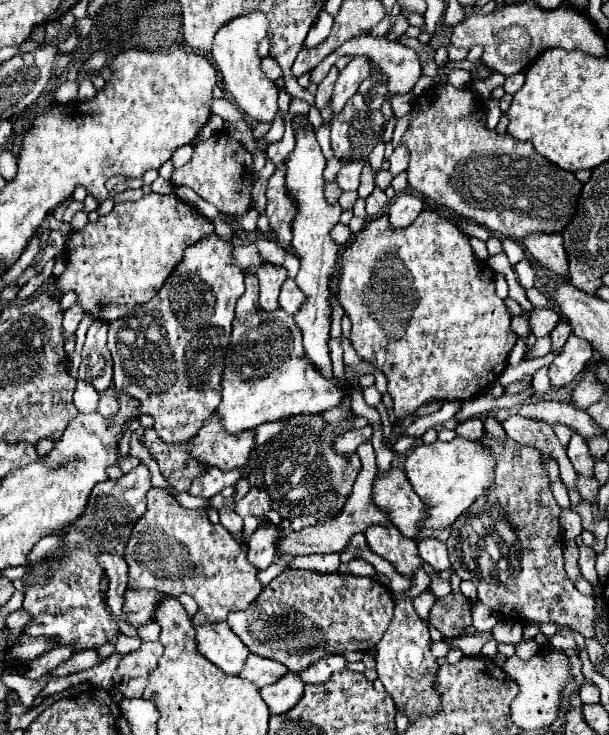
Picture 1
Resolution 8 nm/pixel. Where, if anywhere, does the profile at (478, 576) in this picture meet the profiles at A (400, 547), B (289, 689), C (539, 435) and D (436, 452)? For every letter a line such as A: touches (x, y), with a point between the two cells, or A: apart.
A: apart
B: apart
C: touches (526, 445)
D: touches (492, 484)

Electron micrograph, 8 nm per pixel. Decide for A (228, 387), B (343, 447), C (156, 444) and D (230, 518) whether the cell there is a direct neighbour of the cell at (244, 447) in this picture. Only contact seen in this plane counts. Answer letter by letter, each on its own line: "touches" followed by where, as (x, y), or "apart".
A: touches (228, 430)
B: apart
C: touches (195, 456)
D: apart

